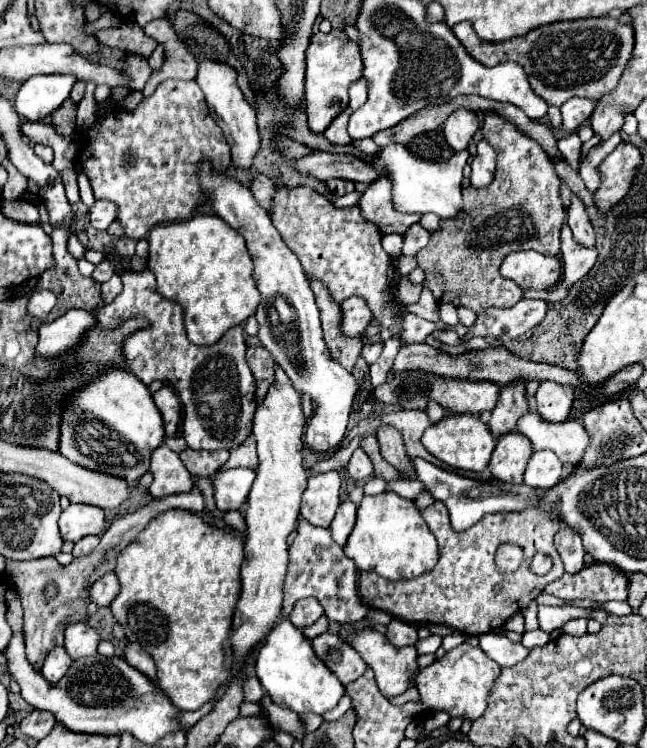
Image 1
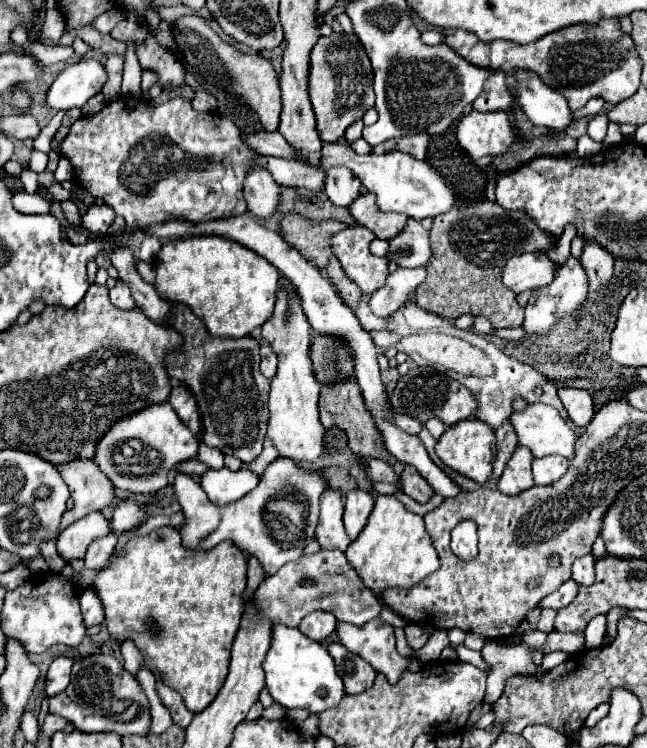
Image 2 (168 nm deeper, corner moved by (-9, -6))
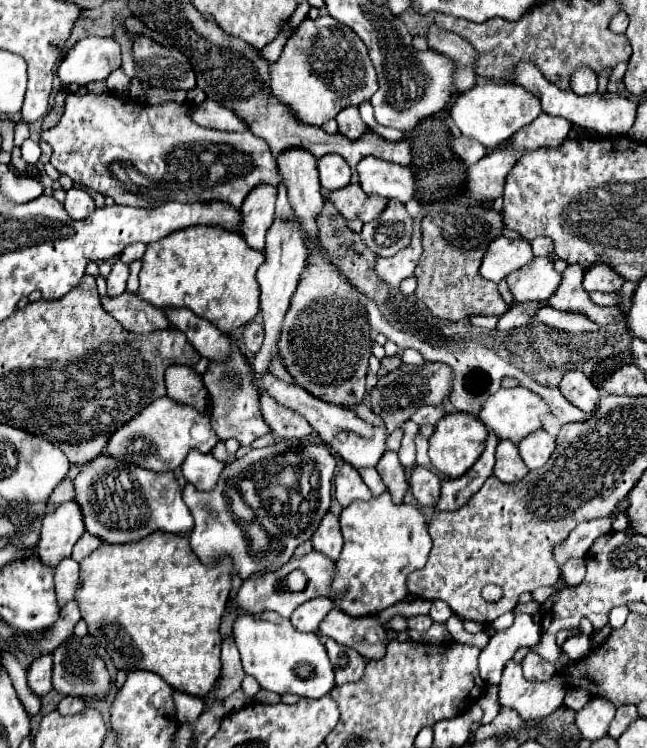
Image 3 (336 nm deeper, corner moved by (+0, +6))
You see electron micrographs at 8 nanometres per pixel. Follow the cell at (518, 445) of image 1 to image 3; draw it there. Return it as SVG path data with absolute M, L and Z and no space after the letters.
M500 440L496 448L496 466L494 466L494 476L500 482L518 482L528 474L528 468L520 460L516 444L508 440Z

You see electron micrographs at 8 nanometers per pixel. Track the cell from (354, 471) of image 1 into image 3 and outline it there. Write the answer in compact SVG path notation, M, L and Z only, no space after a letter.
M386 450L386 452L382 454L376 470L378 470L378 474L382 476L386 488L390 490L392 500L394 500L396 504L400 504L400 502L404 500L404 494L406 494L406 490L408 490L408 484L406 484L404 468L402 468L402 464L400 464L400 460L398 460L398 454Z

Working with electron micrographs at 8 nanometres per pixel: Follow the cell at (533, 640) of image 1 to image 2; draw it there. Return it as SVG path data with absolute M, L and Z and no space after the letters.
M531 630L531 632L523 632L521 634L521 642L531 644L531 646L543 646L545 638L547 638L547 634L541 632L541 630Z

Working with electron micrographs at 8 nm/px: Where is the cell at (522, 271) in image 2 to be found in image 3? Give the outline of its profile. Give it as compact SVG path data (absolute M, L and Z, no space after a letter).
M496 238L480 266L480 274L492 282L506 280L512 272L518 272L526 264L534 260L532 246L528 240L510 240L510 238Z

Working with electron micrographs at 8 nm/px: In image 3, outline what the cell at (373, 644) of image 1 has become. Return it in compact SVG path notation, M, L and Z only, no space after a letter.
M332 608L318 630L338 644L356 648L366 660L380 660L386 654L390 640L376 614L356 618L340 608Z

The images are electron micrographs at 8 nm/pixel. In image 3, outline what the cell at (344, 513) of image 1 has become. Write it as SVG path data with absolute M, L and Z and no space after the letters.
M344 464L334 480L334 496L340 502L342 508L350 506L354 500L358 498L370 498L372 492L370 488L364 484L364 480L360 478L358 470L352 468L350 464Z

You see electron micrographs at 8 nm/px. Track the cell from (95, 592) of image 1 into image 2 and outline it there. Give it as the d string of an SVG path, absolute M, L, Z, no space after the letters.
M93 588L83 590L83 596L79 596L81 602L81 614L83 614L83 622L85 626L93 626L93 624L103 624L105 614L101 608L101 600L97 598L97 592Z

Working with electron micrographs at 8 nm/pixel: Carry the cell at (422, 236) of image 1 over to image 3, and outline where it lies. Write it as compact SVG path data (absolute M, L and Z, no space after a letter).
M390 200L380 220L364 224L360 236L376 256L388 258L410 244L412 230L414 222L404 204L400 204L398 200Z

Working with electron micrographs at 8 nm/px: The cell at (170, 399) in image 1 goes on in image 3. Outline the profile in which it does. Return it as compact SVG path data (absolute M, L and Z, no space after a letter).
M170 366L164 374L166 378L166 390L168 396L180 404L194 406L198 412L204 412L206 408L206 392L200 380L200 374L196 374L190 366Z

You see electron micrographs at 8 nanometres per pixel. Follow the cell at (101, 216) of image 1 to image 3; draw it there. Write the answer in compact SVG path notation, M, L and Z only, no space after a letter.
M70 188L66 192L64 208L74 220L84 220L96 210L92 196L86 190L82 190L82 188Z

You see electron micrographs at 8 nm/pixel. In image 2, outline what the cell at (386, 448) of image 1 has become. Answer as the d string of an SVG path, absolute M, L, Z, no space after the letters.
M405 466L403 474L401 474L401 482L403 482L403 492L421 504L431 500L435 494L433 488L429 486L429 482L413 466Z

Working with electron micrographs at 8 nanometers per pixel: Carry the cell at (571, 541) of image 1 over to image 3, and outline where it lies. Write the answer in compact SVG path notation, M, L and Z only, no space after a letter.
M572 558L564 564L564 578L566 578L566 584L568 586L576 586L584 580L584 574L586 574L586 562L584 558Z

